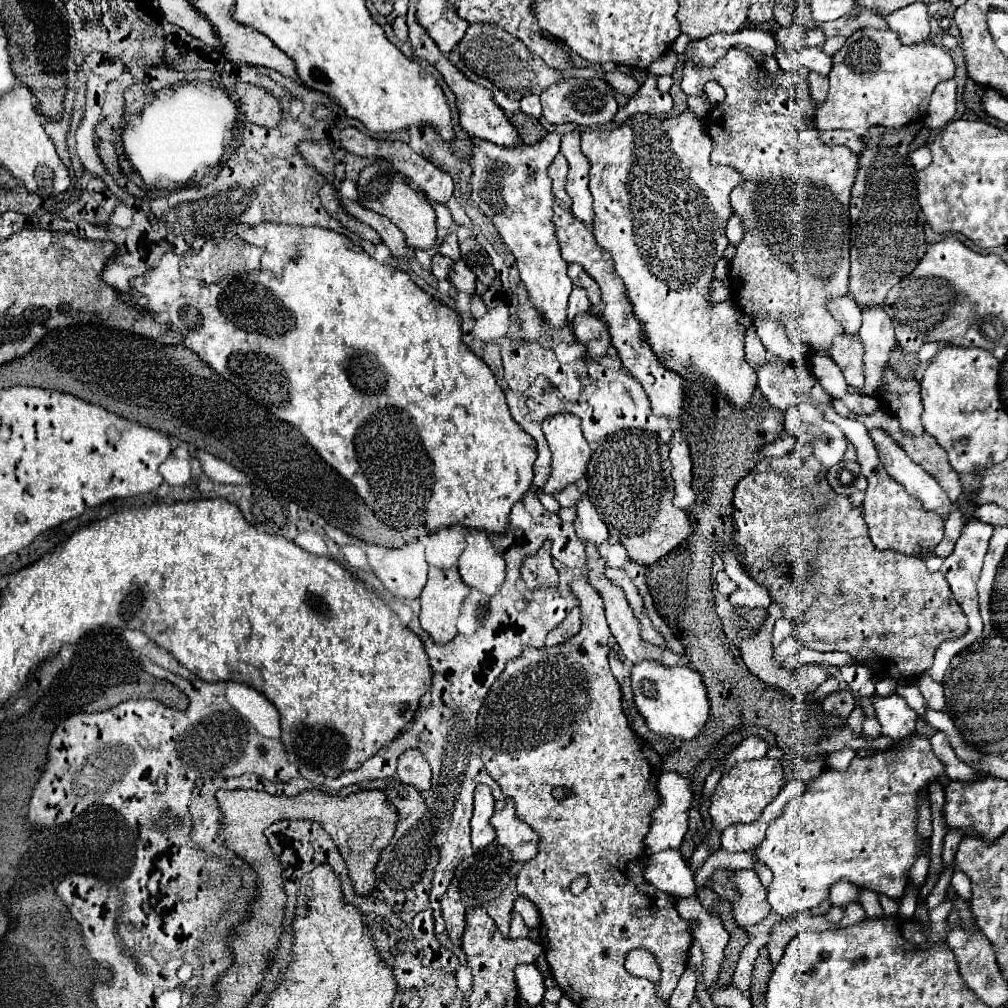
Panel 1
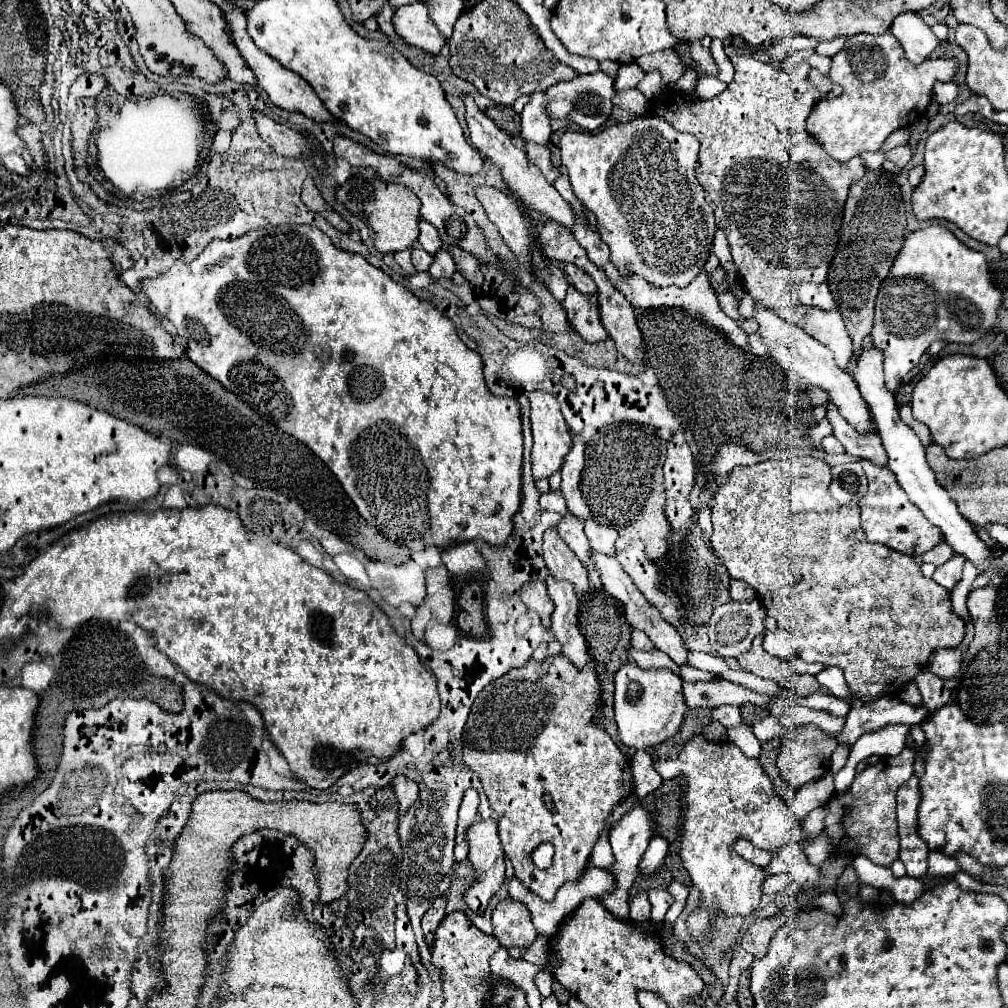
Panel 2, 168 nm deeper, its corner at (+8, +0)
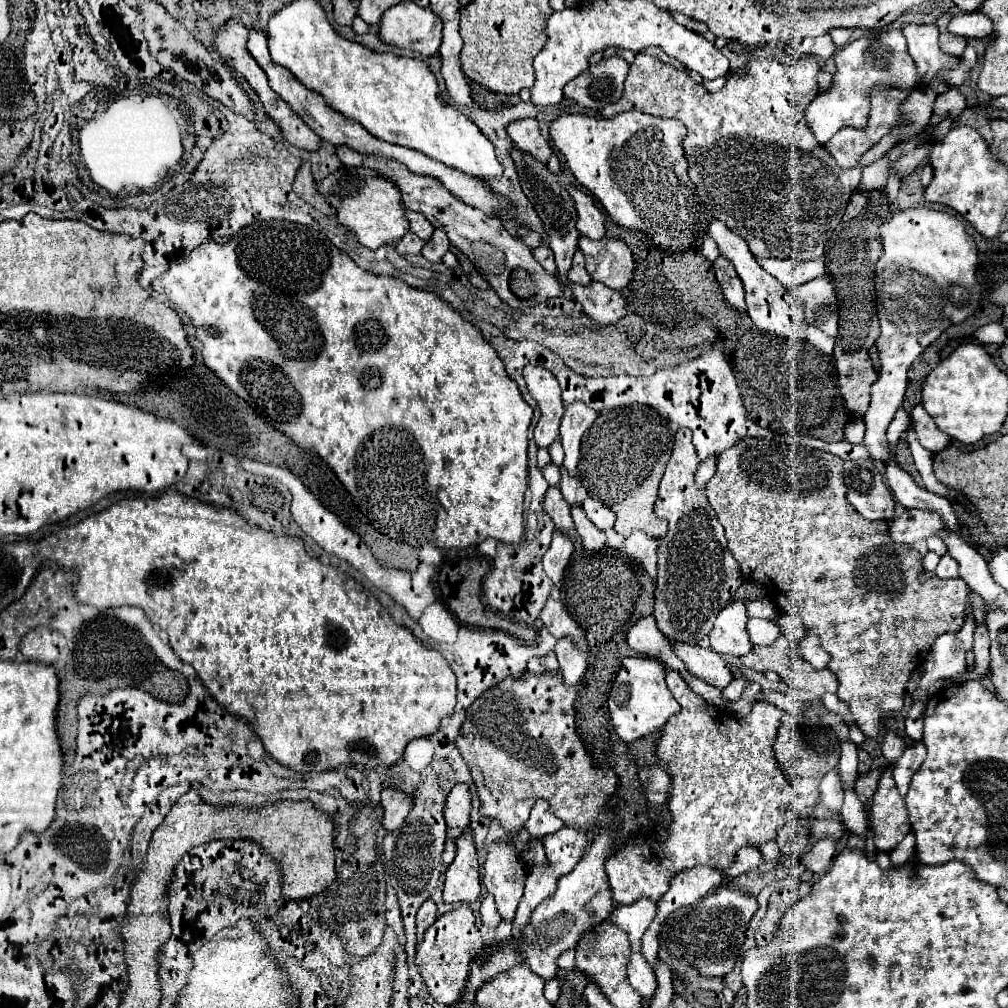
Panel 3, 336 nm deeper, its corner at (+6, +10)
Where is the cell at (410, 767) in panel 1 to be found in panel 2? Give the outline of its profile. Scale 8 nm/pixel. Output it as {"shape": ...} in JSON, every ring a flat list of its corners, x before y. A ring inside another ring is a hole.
{"shape":[[399,775,399,777,393,781,391,787,393,787,393,793,395,793,395,797,397,797,397,803,401,805,401,807,399,807,399,817,403,817,403,815,409,811,409,807,419,799,417,783,411,781,411,779,407,779,405,775]]}

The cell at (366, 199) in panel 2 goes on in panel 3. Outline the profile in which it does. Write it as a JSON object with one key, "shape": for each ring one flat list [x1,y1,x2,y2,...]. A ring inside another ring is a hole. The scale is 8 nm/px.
{"shape":[[353,167,335,171,321,181,321,193,337,209,337,221,351,227,357,241,367,249,397,243,405,233,409,233,409,219,403,209,401,189,397,189,393,181,379,177,373,169]]}

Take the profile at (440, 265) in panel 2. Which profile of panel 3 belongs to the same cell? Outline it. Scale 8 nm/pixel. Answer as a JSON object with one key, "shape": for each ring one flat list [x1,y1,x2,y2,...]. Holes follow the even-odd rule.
{"shape":[[435,229,433,237,425,243,425,249,423,249,423,257,431,263,439,263,443,259,443,255,449,251,449,239,445,237,445,231,443,229]]}

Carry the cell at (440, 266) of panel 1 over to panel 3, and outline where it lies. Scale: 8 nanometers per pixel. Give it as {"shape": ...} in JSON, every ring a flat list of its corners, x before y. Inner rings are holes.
{"shape":[[407,233,407,235,395,245,395,249,397,249,399,255,421,255,423,245,425,245,425,241,419,239,415,233]]}

